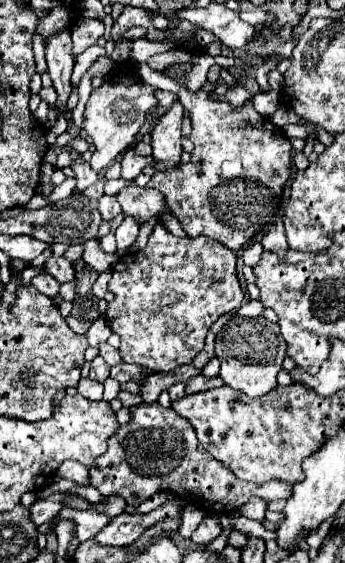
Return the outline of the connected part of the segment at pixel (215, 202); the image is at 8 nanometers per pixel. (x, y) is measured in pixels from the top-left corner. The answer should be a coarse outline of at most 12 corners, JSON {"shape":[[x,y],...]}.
{"shape":[[183,92],[191,160],[157,172],[187,236],[239,252],[293,148],[251,102]]}

